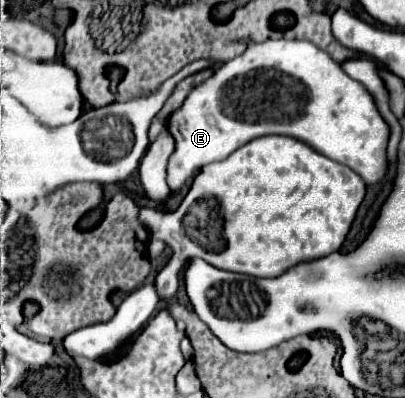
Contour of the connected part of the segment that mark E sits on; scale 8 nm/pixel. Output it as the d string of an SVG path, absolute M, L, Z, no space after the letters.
M267 40L261 44L251 44L241 56L221 64L207 80L193 86L181 108L169 116L167 128L175 140L175 150L169 156L167 166L167 184L173 192L193 178L205 164L225 160L249 140L269 134L283 134L309 144L327 158L355 170L365 184L379 182L387 172L385 150L389 126L379 116L371 94L363 84L349 78L327 52L307 40Z

